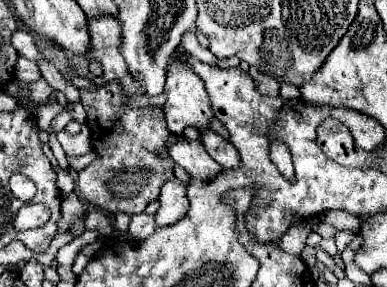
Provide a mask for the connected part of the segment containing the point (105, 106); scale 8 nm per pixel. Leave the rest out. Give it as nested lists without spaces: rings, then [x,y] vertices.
[[[116,83],[102,85],[96,91],[82,91],[82,105],[88,113],[86,123],[92,131],[92,147],[100,157],[78,173],[78,195],[108,213],[142,213],[150,201],[158,199],[160,185],[174,175],[168,143],[176,141],[176,135],[164,127],[166,121],[158,107],[148,107],[144,113],[130,109]]]

